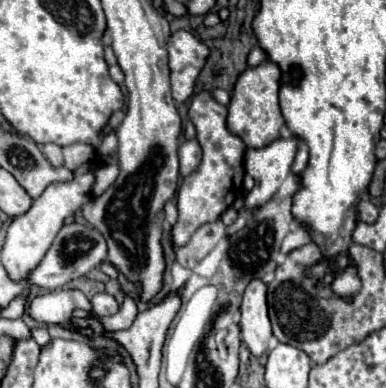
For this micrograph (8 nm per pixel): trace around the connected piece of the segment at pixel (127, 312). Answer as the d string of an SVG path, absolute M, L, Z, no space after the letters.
M128 296L116 314L112 314L112 316L98 316L98 320L102 322L102 326L106 330L124 330L124 328L132 326L136 316L138 316L136 302L134 302L134 298Z

